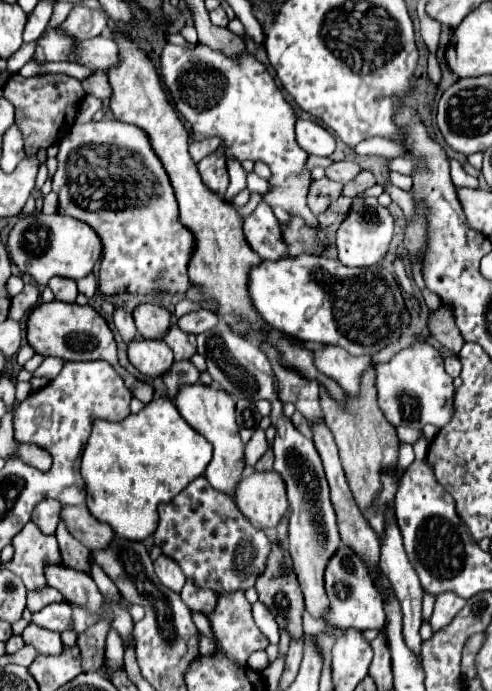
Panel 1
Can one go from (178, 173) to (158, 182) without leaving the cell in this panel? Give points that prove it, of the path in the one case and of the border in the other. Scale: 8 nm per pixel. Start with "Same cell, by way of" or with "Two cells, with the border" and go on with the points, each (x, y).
Two cells, with the border (142, 130), (149, 137), (151, 148), (161, 161), (169, 177), (175, 198), (177, 199), (181, 224), (189, 229)

